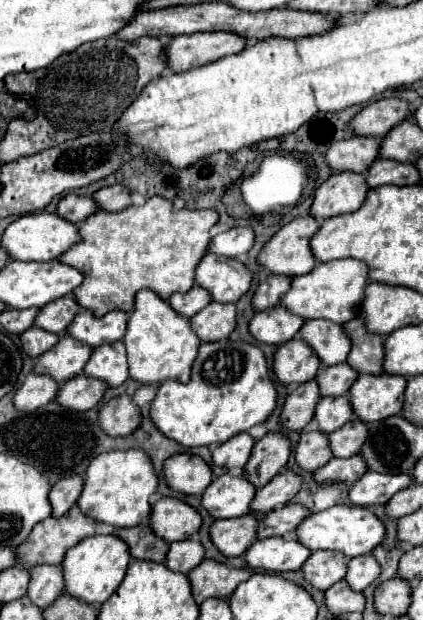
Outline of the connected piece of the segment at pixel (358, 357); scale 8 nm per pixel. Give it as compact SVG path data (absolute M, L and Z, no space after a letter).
M352 318L342 328L352 342L346 364L350 364L350 368L354 368L358 374L382 374L384 338L378 334L366 332L360 318Z

